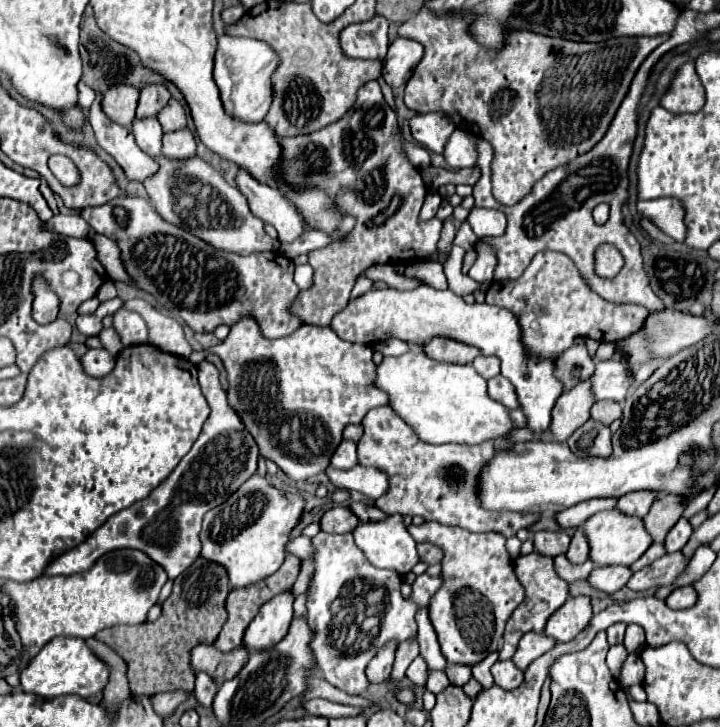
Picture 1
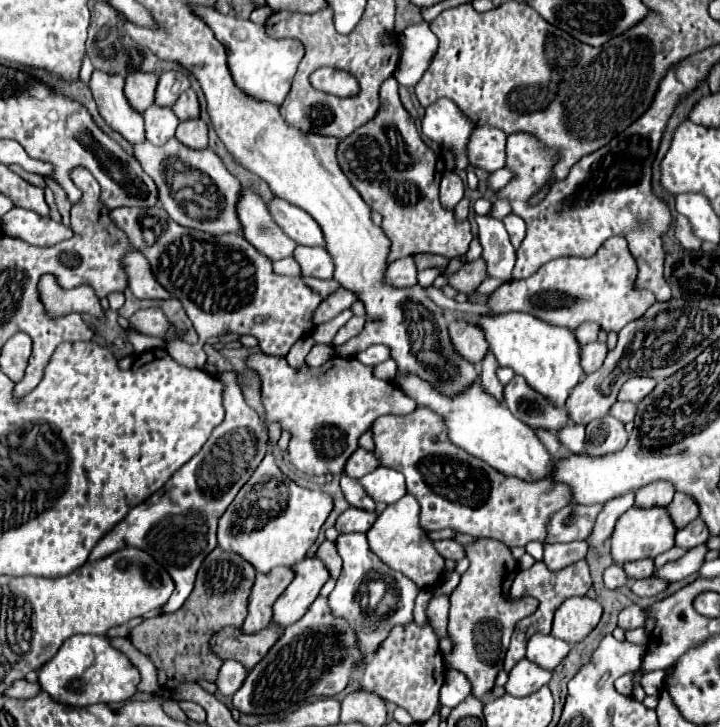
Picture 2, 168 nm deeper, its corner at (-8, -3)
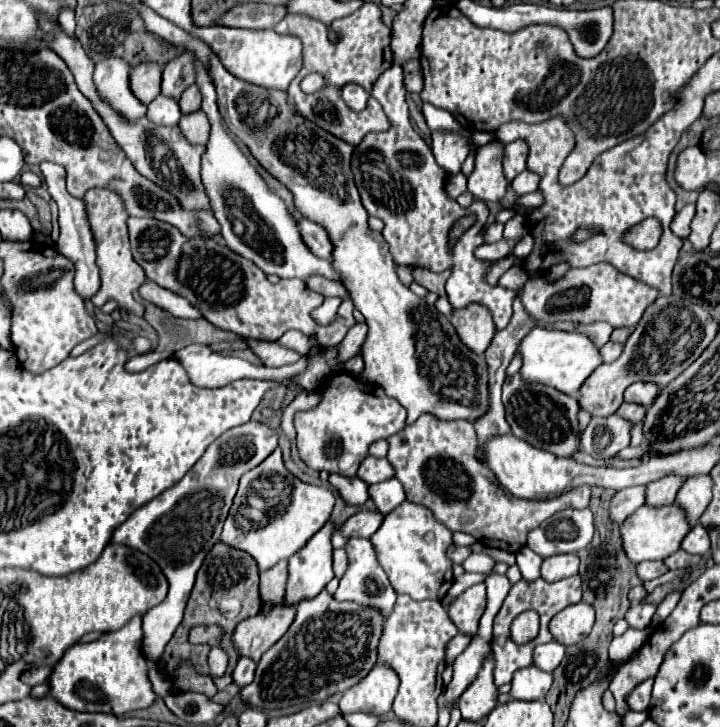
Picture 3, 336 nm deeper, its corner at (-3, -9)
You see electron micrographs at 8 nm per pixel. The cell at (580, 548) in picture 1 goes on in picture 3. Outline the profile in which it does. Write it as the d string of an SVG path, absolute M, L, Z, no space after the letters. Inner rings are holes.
M626 487L614 493L610 499L610 519L612 523L622 523L638 507L644 505L644 487Z

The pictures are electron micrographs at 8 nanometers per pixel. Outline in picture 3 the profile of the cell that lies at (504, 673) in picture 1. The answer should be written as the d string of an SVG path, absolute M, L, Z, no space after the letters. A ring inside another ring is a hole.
M524 667L516 671L512 677L512 689L510 697L512 699L522 699L522 701L536 701L544 699L552 685L552 673L546 673L538 667Z

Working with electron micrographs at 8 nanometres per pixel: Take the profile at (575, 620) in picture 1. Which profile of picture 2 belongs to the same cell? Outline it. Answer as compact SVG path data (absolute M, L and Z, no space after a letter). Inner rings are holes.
M571 597L555 613L551 635L567 643L583 641L599 623L601 605L591 597Z

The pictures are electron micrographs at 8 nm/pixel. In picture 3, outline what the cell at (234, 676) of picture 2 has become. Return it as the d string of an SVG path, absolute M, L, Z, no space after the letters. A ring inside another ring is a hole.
M240 657L232 671L232 683L236 683L238 687L248 685L254 679L254 669L256 669L254 661L250 661L248 657Z

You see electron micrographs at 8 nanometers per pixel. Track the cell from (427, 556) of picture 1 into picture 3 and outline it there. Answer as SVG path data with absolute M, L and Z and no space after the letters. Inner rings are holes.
M450 545L448 551L446 551L446 555L448 555L448 559L452 563L462 563L470 555L470 549L468 547L458 547L458 545Z

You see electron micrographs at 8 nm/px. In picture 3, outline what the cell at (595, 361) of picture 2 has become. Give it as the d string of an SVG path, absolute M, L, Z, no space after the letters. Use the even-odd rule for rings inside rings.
M606 343L604 347L600 347L600 355L604 359L604 363L612 363L614 359L620 357L620 351L622 351L622 343Z

